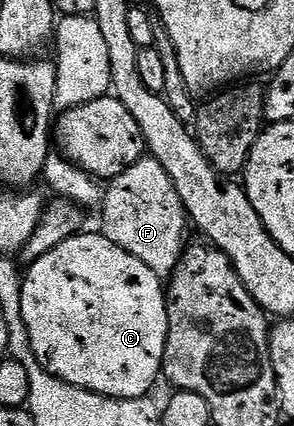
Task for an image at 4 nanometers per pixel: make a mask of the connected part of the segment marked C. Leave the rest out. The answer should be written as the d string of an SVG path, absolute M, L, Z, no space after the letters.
M94 231L94 233L79 232L71 239L59 243L59 247L47 251L47 255L43 255L38 261L32 262L23 273L21 306L23 307L23 323L27 323L27 335L31 339L31 351L37 362L52 377L57 377L61 381L66 381L69 385L98 393L104 397L139 399L140 397L148 397L154 392L152 390L153 384L156 383L157 377L159 381L163 373L161 364L163 363L165 344L167 343L167 327L169 326L167 289L162 278L155 271L151 271L151 267L147 267L147 263L135 259L135 255L131 255L127 251L123 251L123 247L111 243L111 239L107 239L104 233L100 231Z

